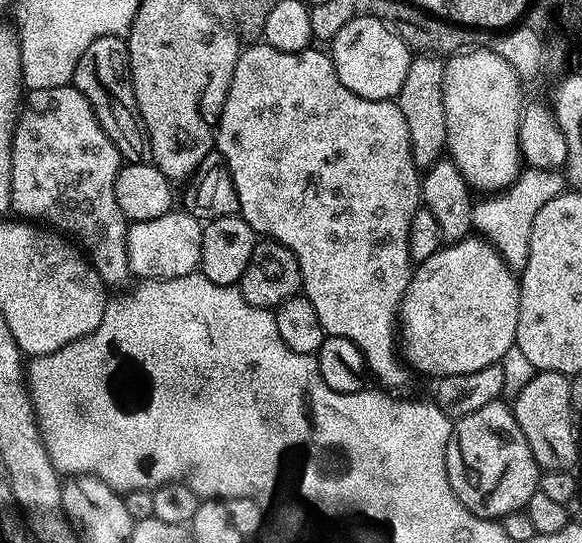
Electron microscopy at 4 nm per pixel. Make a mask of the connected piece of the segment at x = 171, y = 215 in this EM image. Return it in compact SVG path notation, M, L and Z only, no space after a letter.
M173 210L162 214L162 218L129 223L128 261L141 281L182 278L199 269L203 242L204 224L191 211Z

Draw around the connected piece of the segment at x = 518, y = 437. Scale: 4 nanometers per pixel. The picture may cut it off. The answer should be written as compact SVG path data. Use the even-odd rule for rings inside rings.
M495 400L482 410L474 410L470 414L459 417L452 429L452 437L446 450L446 470L450 478L450 486L459 500L484 520L499 521L506 514L527 509L530 498L540 487L540 473L534 454L530 450L530 442L526 442L526 434L516 421L507 403Z

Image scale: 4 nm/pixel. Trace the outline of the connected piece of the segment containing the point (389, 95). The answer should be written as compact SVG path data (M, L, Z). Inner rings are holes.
M359 14L350 22L346 22L346 26L338 30L338 34L334 34L334 38L330 41L330 55L342 86L367 100L392 100L396 97L402 90L402 82L406 82L406 70L410 70L413 58L413 53L397 32L392 31L378 18Z

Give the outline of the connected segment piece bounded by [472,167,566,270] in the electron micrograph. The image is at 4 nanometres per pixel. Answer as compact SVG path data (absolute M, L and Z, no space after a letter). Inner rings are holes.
M525 167L507 188L493 191L485 195L488 196L485 200L477 199L473 203L473 229L496 244L509 268L523 270L530 258L530 230L534 230L534 214L538 214L538 210L542 210L550 198L559 196L565 188L565 177L559 171L546 172Z

